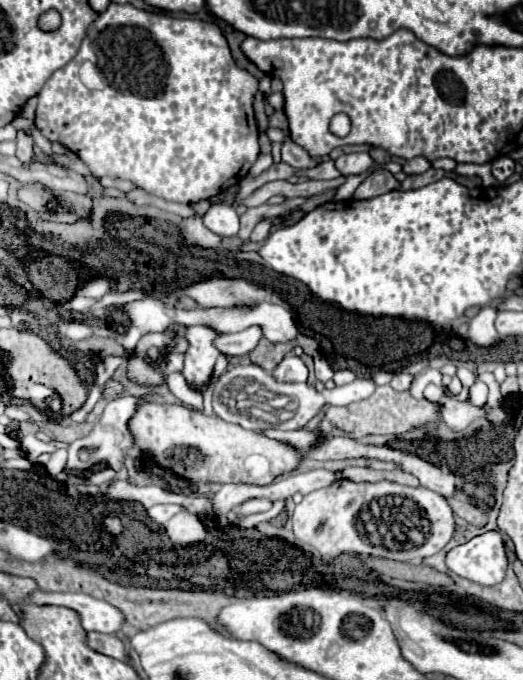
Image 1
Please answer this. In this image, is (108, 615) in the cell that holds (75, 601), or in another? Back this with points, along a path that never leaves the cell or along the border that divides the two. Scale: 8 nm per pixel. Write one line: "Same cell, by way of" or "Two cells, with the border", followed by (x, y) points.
Same cell, by way of (91, 603), (109, 613)

